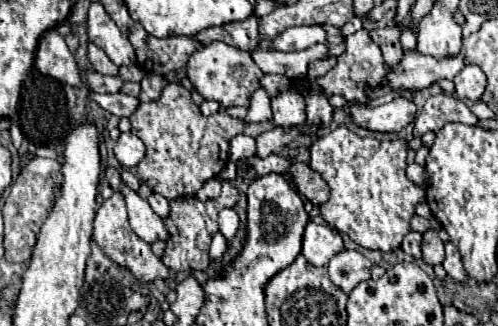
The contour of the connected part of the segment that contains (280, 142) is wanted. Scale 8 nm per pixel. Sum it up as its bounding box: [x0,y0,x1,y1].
[257,127,299,157]

